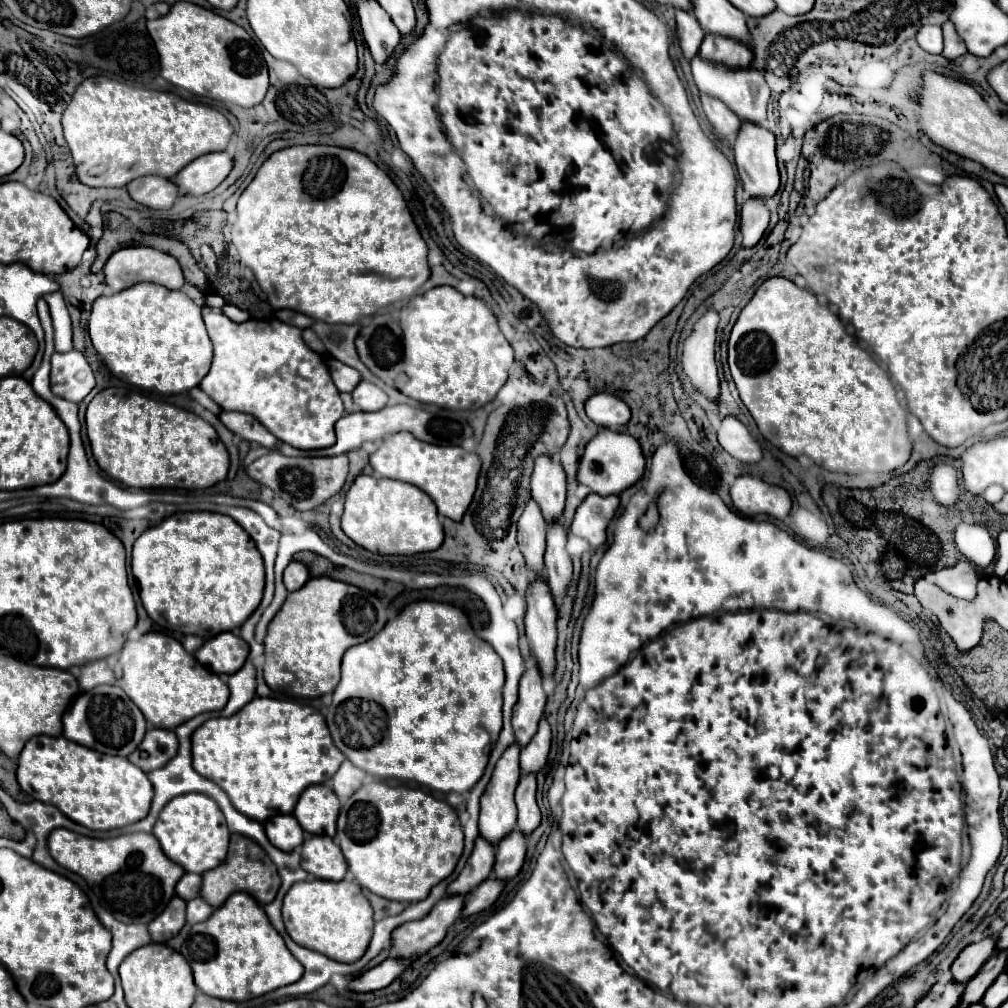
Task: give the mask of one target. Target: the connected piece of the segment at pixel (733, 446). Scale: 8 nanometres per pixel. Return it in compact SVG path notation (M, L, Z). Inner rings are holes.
M725 417L717 433L721 447L743 463L759 463L763 459L761 445L751 437L747 427L737 417Z

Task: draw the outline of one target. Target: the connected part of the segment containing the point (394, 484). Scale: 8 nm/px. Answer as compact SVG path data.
M359 475L347 491L341 529L357 545L381 555L415 555L435 551L443 543L437 507L421 489L395 479L377 481L369 475Z

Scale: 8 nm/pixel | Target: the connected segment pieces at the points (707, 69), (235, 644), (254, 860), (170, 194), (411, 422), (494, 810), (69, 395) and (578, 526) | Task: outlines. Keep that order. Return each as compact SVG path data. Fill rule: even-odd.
M697 53L693 57L691 67L693 67L693 79L701 93L713 93L713 97L721 97L721 101L725 101L725 105L729 105L729 109L733 109L739 115L739 119L757 121L757 123L765 121L769 87L767 87L765 77L761 75L761 71L757 71L755 67L731 69L731 67L715 63L715 61L705 61L701 57L701 53Z
M221 633L195 651L197 661L217 675L235 673L237 669L243 667L247 655L249 645L233 633Z
M231 835L231 845L229 845L229 857L219 865L217 869L211 869L203 873L203 887L201 887L201 897L211 905L211 907L221 907L227 897L235 891L243 891L251 895L259 905L267 905L273 901L277 895L277 889L281 885L281 879L277 875L277 869L273 861L269 861L267 853L249 837L243 835Z
M147 175L147 177L137 177L125 185L129 191L131 199L137 201L139 205L151 207L151 209L171 209L171 205L177 199L177 185L165 177L157 175Z
M395 405L395 407L385 407L381 411L375 411L375 413L351 413L351 415L341 417L337 421L337 443L333 447L321 449L317 453L323 453L327 457L341 455L341 453L359 449L361 443L365 443L365 441L379 441L387 433L399 433L399 431L409 431L411 435L415 435L417 439L427 441L427 443L437 443L437 445L453 445L455 443L455 445L459 445L461 443L459 429L465 431L465 425L459 427L459 421L453 421L451 417L433 415L425 409L417 409L417 407L409 407L409 405ZM451 423L457 423L457 427Z
M513 743L509 749L503 751L501 759L495 765L495 771L491 775L491 781L481 797L481 817L479 817L479 833L483 837L489 837L489 841L497 843L503 835L511 833L517 827L517 805L515 805L515 789L517 781L521 777L521 767L519 767L519 753L521 745Z
M77 349L53 353L51 357L51 391L73 403L81 403L95 387L93 371L85 355Z
M589 493L585 501L577 507L577 513L571 523L571 533L589 541L593 547L599 547L607 539L607 525L613 519L619 507L617 495L595 495Z

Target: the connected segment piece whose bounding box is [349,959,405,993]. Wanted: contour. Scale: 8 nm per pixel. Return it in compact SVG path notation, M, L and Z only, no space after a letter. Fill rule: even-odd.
M387 959L381 965L369 969L367 973L355 977L349 983L349 989L357 991L357 993L377 991L377 989L391 985L403 971L405 971L405 959Z

